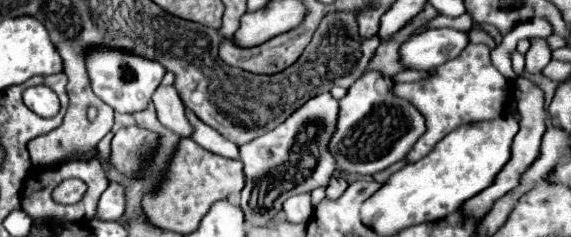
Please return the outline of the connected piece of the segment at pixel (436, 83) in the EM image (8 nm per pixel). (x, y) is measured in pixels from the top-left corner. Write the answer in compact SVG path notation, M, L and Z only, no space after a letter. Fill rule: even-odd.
M470 43L456 59L450 61L450 73L444 77L434 73L430 79L420 83L402 83L394 91L416 105L426 117L426 133L418 139L414 149L406 155L410 163L428 155L428 151L450 131L458 129L464 123L490 121L504 113L506 99L512 95L512 85L502 77L502 73L490 61L490 49L486 45ZM450 75L450 77L448 77Z

